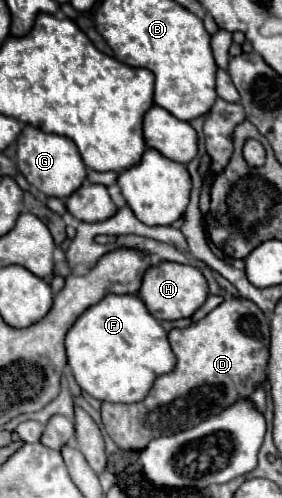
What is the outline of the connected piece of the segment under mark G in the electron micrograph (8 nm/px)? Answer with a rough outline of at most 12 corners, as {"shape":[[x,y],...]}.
{"shape":[[24,126],[18,168],[46,196],[86,180],[76,144]]}

